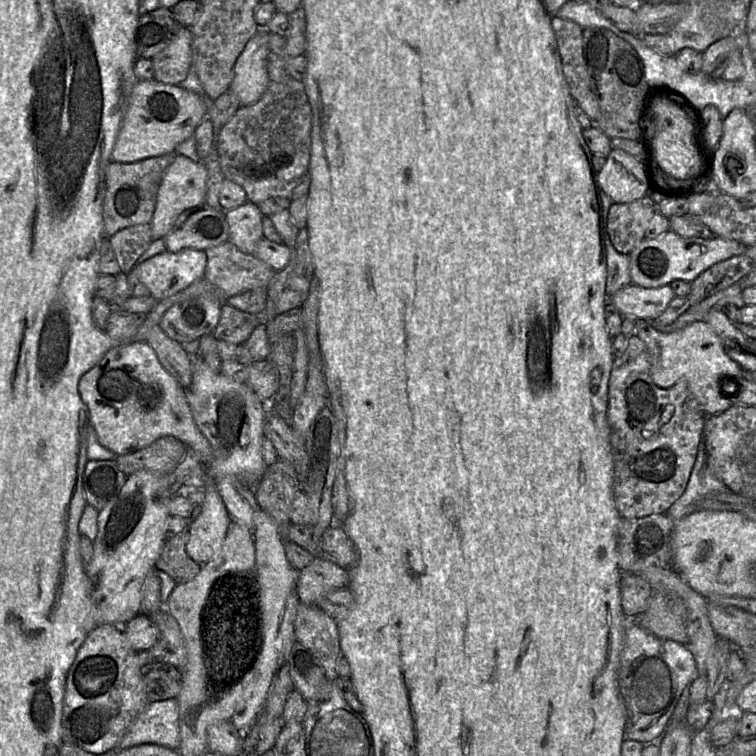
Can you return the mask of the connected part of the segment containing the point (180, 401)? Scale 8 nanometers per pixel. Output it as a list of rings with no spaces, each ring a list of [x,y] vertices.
[[[135,341],[111,347],[95,366],[82,375],[78,388],[88,407],[90,423],[95,428],[99,443],[116,455],[143,449],[164,436],[173,436],[189,448],[180,463],[167,474],[167,483],[159,491],[162,500],[177,496],[184,479],[197,466],[203,466],[206,470],[212,459],[212,448],[193,420],[185,389],[162,367],[147,342]]]

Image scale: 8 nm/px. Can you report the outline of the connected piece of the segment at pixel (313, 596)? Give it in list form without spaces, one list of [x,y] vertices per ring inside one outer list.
[[[315,557],[311,565],[298,572],[296,593],[300,602],[317,605],[330,591],[348,588],[349,581],[348,570]]]

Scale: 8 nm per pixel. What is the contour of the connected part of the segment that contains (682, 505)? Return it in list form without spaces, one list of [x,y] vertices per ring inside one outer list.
[[[702,439],[686,489],[665,514],[677,521],[698,510],[741,512],[744,499],[740,494],[730,491],[711,472]]]

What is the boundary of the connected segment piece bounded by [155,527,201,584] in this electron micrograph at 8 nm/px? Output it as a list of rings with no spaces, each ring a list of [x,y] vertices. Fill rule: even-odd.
[[[186,527],[179,534],[166,540],[163,550],[155,563],[158,571],[168,574],[177,584],[193,579],[200,571],[200,564],[193,561],[186,552],[189,530]]]

